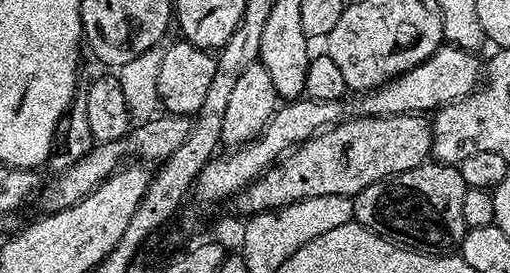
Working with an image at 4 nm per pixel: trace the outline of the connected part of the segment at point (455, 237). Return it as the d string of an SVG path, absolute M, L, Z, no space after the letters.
M430 160L419 168L379 180L353 198L353 216L380 238L422 252L453 252L465 238L463 196L467 187L456 165Z

